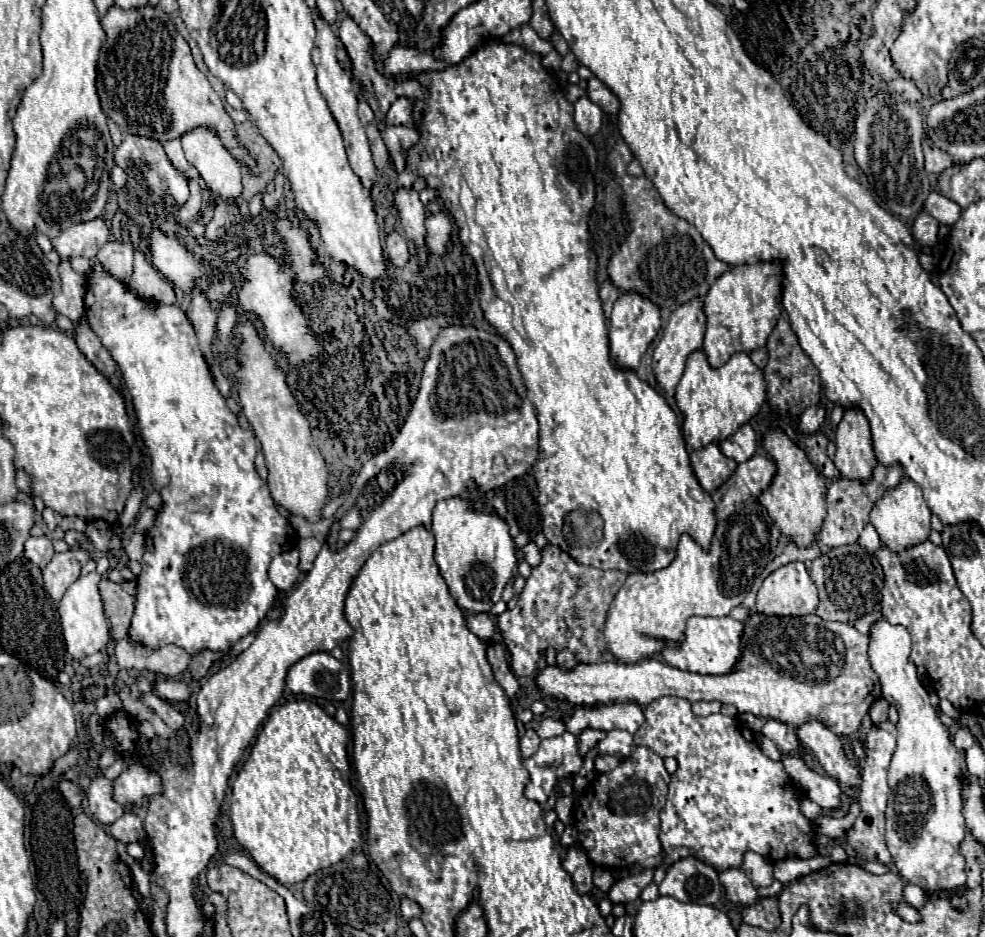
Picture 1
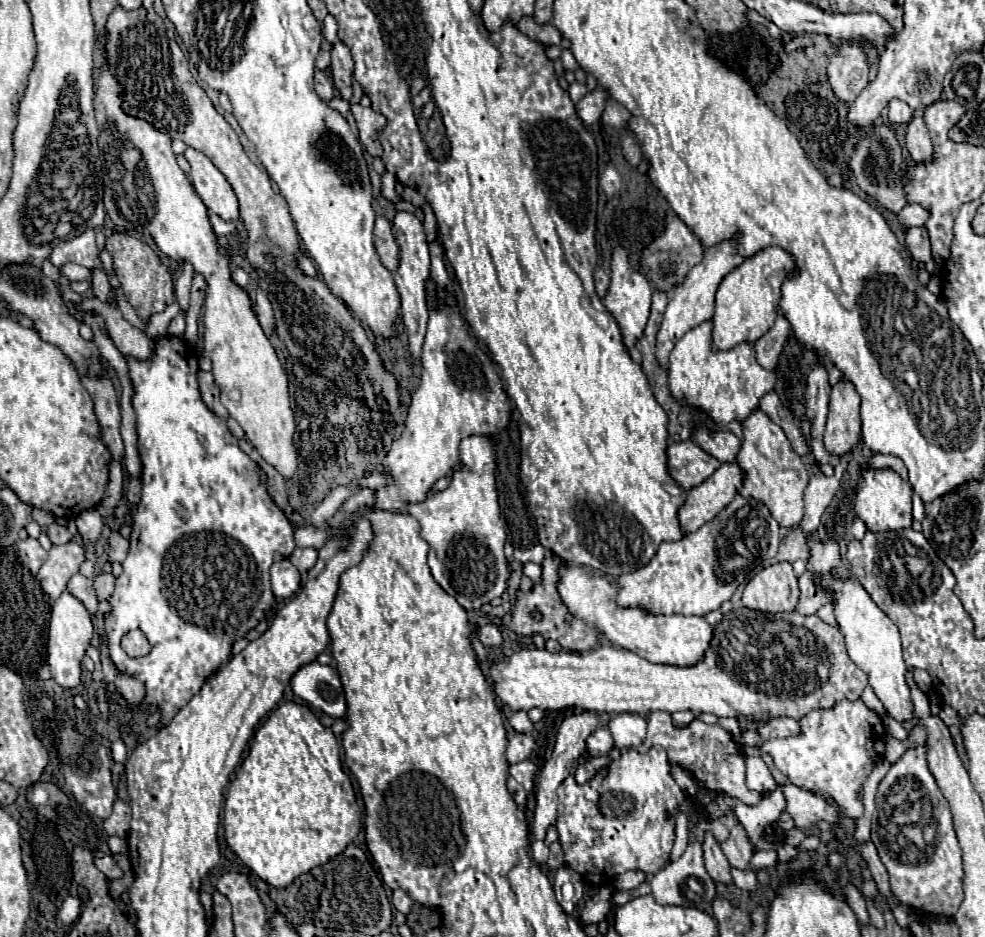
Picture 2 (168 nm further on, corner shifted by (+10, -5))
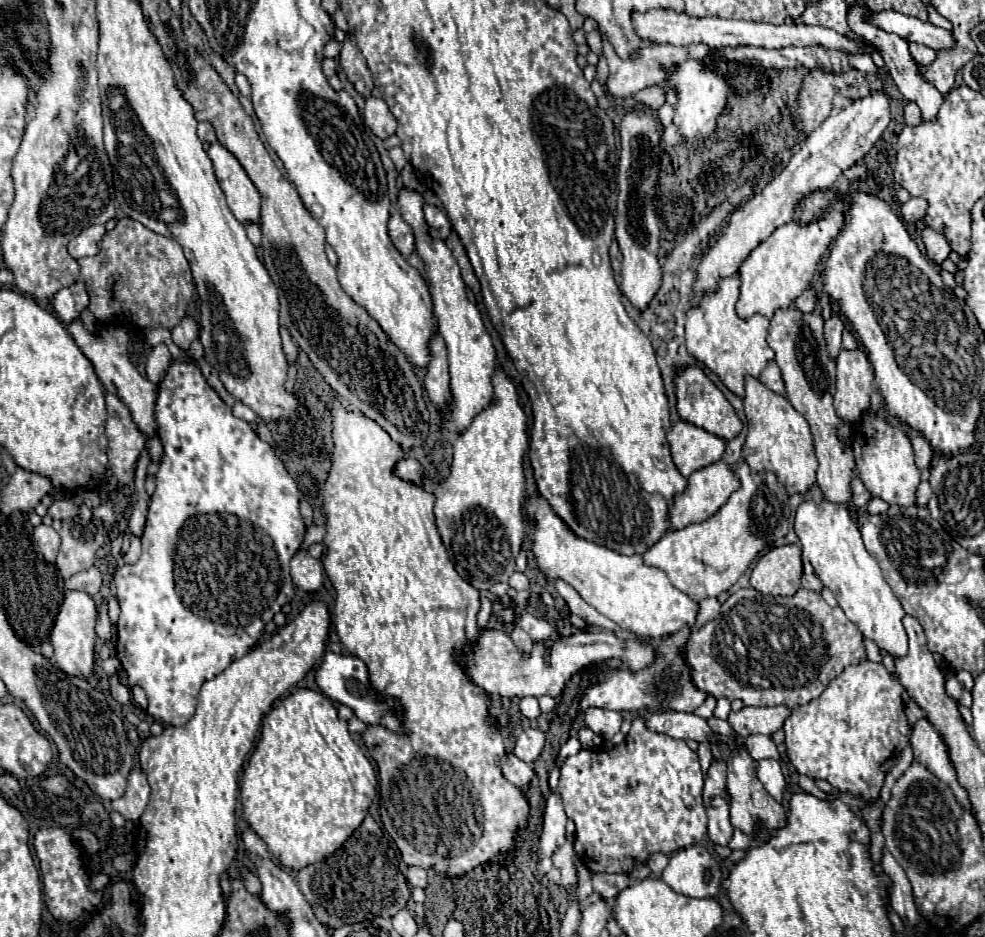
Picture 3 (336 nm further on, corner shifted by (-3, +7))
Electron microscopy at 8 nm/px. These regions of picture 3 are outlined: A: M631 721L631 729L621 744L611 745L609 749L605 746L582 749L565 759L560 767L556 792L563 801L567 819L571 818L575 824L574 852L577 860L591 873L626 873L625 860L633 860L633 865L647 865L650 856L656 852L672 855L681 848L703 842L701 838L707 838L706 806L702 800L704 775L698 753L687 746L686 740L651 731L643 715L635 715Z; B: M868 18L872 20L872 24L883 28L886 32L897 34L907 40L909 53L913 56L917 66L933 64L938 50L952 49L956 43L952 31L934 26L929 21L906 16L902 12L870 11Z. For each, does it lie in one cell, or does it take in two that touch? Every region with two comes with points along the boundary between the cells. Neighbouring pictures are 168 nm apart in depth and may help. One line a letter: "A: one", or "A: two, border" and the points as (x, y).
A: one
B: two, border (908, 43), (921, 43), (932, 47), (936, 51)

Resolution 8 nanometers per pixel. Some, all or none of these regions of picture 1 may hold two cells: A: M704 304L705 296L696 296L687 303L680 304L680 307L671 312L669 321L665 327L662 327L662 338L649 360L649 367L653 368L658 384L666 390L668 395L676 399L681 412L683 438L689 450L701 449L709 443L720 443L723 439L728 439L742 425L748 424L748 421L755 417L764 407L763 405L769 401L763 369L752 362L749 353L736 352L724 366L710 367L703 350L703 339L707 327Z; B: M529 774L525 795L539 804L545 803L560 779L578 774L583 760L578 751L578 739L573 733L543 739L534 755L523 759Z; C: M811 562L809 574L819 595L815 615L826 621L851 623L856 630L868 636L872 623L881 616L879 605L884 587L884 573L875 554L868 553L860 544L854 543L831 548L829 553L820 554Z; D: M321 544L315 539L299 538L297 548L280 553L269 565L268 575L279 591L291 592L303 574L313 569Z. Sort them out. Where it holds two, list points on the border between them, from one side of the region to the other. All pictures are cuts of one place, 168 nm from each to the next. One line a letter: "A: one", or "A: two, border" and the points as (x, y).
A: two, border (702, 348), (695, 349), (685, 359), (683, 372), (675, 387), (674, 395)
B: one
C: two, border (878, 611), (859, 614), (851, 623)
D: two, border (297, 547), (298, 568), (303, 573)

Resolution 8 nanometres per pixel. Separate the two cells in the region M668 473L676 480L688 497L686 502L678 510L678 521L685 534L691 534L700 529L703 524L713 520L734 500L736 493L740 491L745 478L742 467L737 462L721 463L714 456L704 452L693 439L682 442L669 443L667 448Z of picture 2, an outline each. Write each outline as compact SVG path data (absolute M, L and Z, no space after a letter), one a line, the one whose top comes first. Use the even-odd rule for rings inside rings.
M693 439L669 443L667 448L668 473L685 491L708 480L721 462L704 452Z
M737 462L721 463L720 468L702 484L687 491L686 502L678 510L678 521L685 534L713 520L734 500L745 478Z

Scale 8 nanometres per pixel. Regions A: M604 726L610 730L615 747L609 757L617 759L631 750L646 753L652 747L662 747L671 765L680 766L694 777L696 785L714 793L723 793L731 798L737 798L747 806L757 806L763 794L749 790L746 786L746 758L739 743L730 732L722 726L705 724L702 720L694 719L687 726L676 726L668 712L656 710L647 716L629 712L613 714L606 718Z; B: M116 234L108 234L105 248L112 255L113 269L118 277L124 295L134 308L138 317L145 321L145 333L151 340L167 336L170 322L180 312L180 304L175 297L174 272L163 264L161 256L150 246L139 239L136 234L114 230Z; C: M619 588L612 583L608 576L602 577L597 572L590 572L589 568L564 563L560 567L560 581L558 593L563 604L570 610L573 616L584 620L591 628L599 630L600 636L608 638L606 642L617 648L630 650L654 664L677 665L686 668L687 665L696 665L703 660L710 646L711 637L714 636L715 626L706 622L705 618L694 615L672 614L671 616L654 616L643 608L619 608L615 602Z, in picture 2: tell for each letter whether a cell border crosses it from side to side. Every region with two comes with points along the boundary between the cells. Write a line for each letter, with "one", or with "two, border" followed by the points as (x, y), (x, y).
A: two, border (646, 716), (646, 734), (642, 741), (637, 745), (615, 747)
B: two, border (174, 296), (161, 311), (152, 313), (145, 321)
C: one

